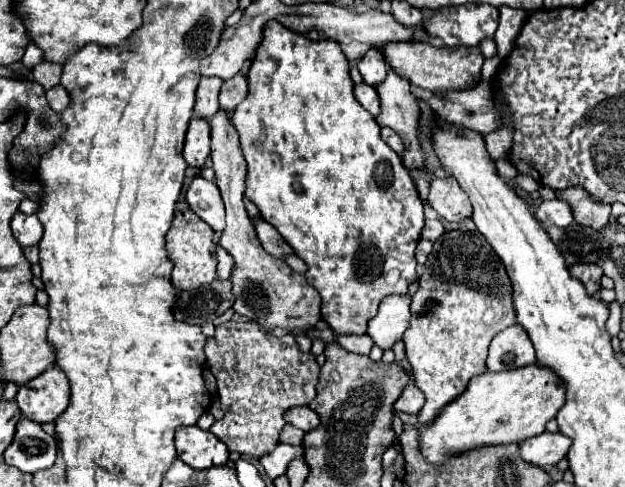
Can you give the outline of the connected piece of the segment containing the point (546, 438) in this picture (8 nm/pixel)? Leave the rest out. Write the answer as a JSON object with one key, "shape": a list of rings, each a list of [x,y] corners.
{"shape":[[[542,432],[538,436],[520,442],[520,458],[538,468],[550,468],[556,466],[566,456],[568,448],[570,440],[564,434]]]}

